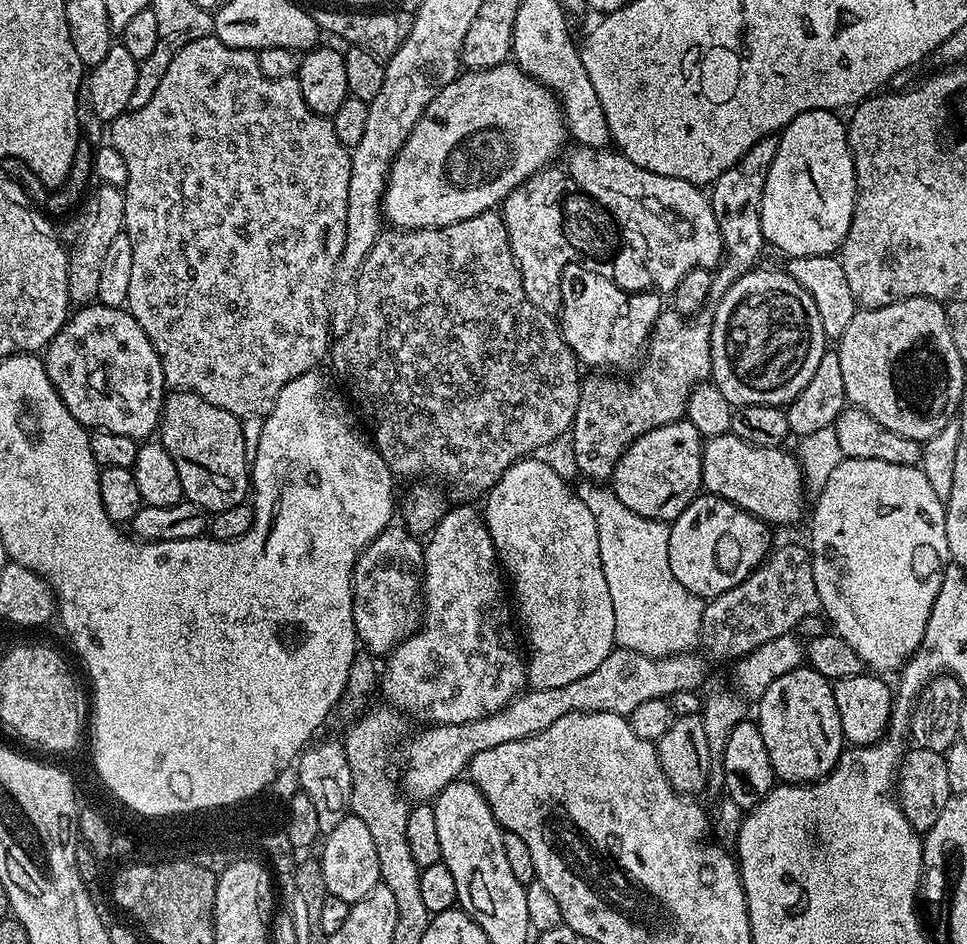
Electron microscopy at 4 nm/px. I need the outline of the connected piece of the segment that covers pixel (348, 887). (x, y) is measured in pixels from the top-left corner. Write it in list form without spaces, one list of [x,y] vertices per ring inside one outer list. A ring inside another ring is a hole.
[[[348,815],[334,826],[323,837],[324,849],[318,853],[318,863],[322,878],[325,879],[326,890],[329,896],[342,898],[349,906],[357,904],[376,884],[381,883],[380,867],[378,866],[378,850],[374,846],[374,837],[362,818]]]

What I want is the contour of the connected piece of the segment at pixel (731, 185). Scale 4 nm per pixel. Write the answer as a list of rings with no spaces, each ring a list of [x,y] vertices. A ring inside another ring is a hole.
[[[775,135],[764,136],[730,170],[726,170],[710,185],[710,199],[714,210],[714,222],[718,222],[718,230],[722,234],[724,255],[712,277],[711,295],[718,298],[738,278],[753,271],[761,263],[760,255],[766,249],[766,241],[762,234],[762,190],[766,186],[766,174],[770,174],[770,166],[778,154],[779,139]]]

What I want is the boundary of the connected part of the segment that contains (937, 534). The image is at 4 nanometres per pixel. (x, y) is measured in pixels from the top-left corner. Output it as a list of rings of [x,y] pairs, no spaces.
[[[845,458],[841,464],[834,466],[834,471],[830,473],[830,478],[826,478],[826,486],[822,486],[822,490],[815,497],[816,505],[811,505],[810,516],[812,512],[812,544],[810,543],[810,555],[812,558],[812,569],[814,570],[814,586],[818,586],[818,598],[823,615],[828,615],[832,619],[835,635],[841,636],[846,642],[846,646],[851,646],[854,652],[862,658],[865,669],[871,670],[876,674],[888,674],[884,672],[895,673],[904,667],[904,663],[916,653],[916,647],[922,642],[922,634],[926,630],[926,622],[930,618],[930,610],[934,610],[934,598],[938,598],[938,590],[942,586],[942,578],[944,570],[950,563],[948,555],[948,543],[946,542],[946,518],[944,517],[945,501],[938,498],[938,494],[934,494],[934,490],[930,486],[930,482],[926,482],[926,474],[922,474],[919,467],[911,468],[910,466],[894,466],[894,462],[878,462],[877,460],[863,460],[862,458],[854,458],[853,460]]]

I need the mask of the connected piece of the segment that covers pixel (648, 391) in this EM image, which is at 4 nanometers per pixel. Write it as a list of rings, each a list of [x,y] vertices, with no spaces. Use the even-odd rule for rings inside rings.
[[[664,310],[652,327],[652,334],[648,337],[646,351],[643,353],[642,359],[639,361],[638,367],[631,373],[632,381],[623,380],[620,374],[588,374],[585,375],[580,382],[580,397],[578,398],[578,410],[572,419],[570,429],[570,437],[572,436],[572,460],[576,463],[576,468],[581,472],[581,477],[587,478],[592,482],[604,482],[609,479],[614,470],[614,466],[618,462],[618,458],[625,450],[635,442],[642,434],[646,434],[650,430],[654,430],[658,426],[666,426],[675,420],[685,419],[688,411],[688,395],[691,394],[696,385],[707,381],[712,374],[712,359],[710,358],[710,334],[712,333],[712,313],[708,310],[701,310],[695,314],[681,314],[675,310]]]

